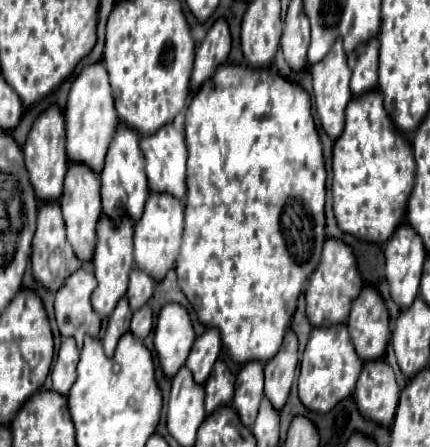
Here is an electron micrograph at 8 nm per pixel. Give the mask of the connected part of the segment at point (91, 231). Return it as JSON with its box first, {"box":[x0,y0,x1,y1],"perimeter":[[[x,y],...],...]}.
{"box":[60,164,102,262],"perimeter":[[[84,164],[68,166],[60,208],[64,214],[66,236],[68,236],[68,242],[74,250],[76,258],[82,262],[92,262],[92,250],[96,248],[96,222],[102,216],[102,204],[100,204],[100,180],[88,166],[84,166]]]}

